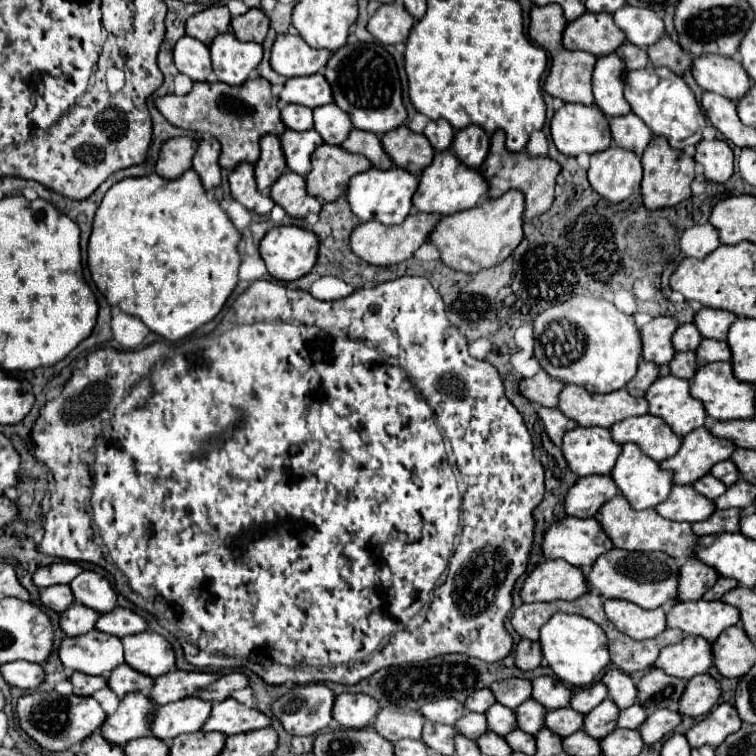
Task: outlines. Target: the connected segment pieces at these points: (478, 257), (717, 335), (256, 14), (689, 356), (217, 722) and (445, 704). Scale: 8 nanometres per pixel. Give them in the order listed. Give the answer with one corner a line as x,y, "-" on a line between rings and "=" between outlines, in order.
511,189
497,199
485,197
473,209
443,217
439,225
431,231
429,241
437,245
441,261
455,271
477,273
481,269
495,267
503,263
523,239
523,209
523,193
517,189
=
699,309
693,323
703,339
725,339
725,333
735,319
737,317
733,317
733,313
725,313
719,309
=
249,9
245,15
233,17
231,25
235,29
235,37
241,41
263,43
269,31
269,17
261,9
=
687,351
687,353
675,353
675,357
669,361
671,367
671,375
681,377
681,379
691,379
693,371
697,369
695,363
695,353
=
225,699
225,701
213,705
211,715
205,721
205,725
201,727
201,731
205,731
205,733
217,731
217,733
231,737
237,733
263,729
269,723
271,723
271,719
265,717
263,713
259,713
257,709
245,707
233,699
=
439,699
439,701
425,703
419,709
419,713
433,723
453,725
453,721
457,721
457,717
461,717
465,713
465,707
459,701
453,701
453,699

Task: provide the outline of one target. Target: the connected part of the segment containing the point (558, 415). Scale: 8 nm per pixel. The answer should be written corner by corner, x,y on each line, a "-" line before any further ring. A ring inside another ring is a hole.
537,407
537,415
539,415
539,419
543,421
545,433
549,435
549,439
551,439
555,445
561,445
561,437
563,437
567,431
571,431
571,429
577,427
577,423
565,419
559,409

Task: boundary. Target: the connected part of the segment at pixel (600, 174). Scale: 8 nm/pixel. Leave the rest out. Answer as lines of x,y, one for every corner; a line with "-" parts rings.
617,145
591,155
589,183
611,203
625,201
635,191
639,191
641,177
643,169
639,157

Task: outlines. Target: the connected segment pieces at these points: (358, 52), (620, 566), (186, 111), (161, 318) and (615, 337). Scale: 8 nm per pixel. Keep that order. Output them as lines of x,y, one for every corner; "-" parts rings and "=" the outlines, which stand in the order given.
347,43
335,51
325,67
325,79
333,89
335,103
349,113
353,127
385,135
407,121
407,109
403,105
401,79
391,53
379,43
=
611,549
593,563
591,571
585,575
585,581
605,599
625,599
643,609
655,609
667,601
673,601
673,597
677,595
677,573
679,567
675,559
665,557
665,553
=
251,77
249,81
245,81
245,85
239,87
231,87
221,81
197,81
191,93
183,97
165,95
159,97
155,105
171,125
217,137
223,147
219,159
219,165
223,169
235,169
245,161
255,163
259,159
259,139
267,133
281,135
287,129
281,119
277,99
271,93
271,83
263,77
=
189,169
177,179
163,179
157,173
129,177
115,183
103,197
89,239
87,265
99,291
111,307
139,317
153,333
167,341
179,341
197,327
209,323
227,303
239,283
239,241
241,233
221,209
219,201
209,199
199,175
=
573,297
565,303
553,305
551,309
539,313
533,321
535,329
535,359
541,367
561,383
573,383
589,389
591,393
611,393
625,387
641,359
641,335
633,325
633,317
617,311
617,307
605,299
597,297

